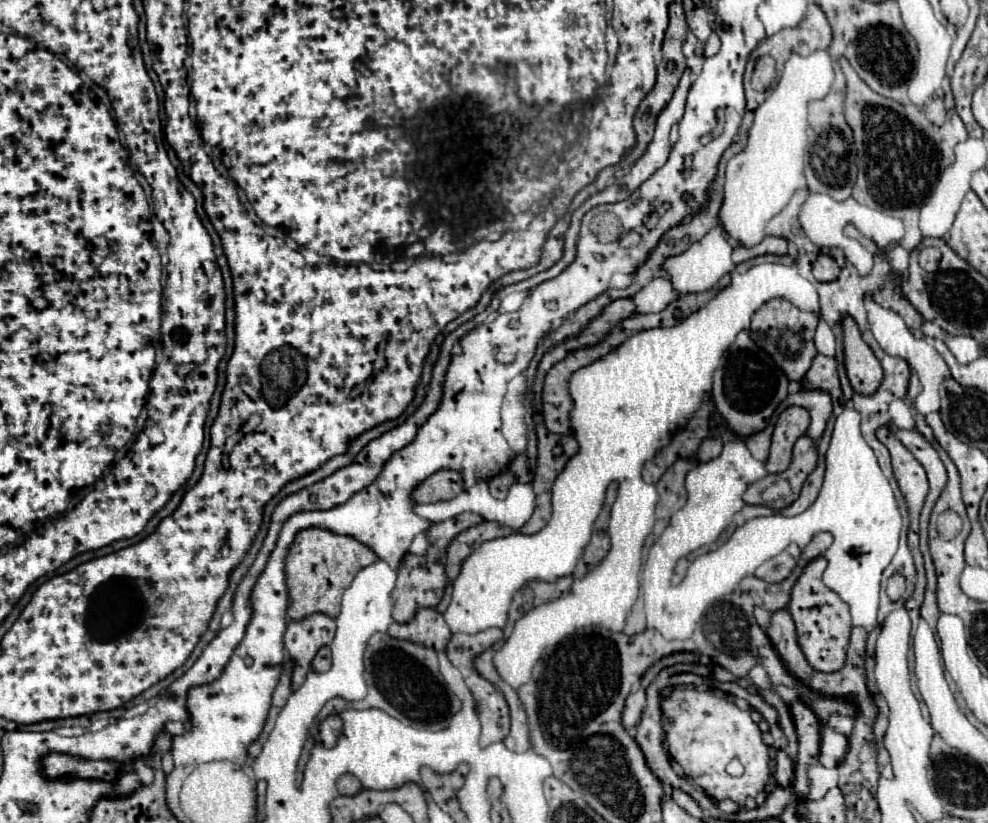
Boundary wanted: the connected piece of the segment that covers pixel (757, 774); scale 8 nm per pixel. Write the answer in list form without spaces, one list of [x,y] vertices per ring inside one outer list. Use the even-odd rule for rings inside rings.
[[[694,686],[675,687],[672,695],[662,703],[662,723],[672,757],[708,797],[714,801],[732,799],[740,807],[748,797],[764,791],[772,769],[768,747],[762,743],[762,731],[752,721],[750,713],[743,711],[725,695],[714,694],[714,689],[700,691]],[[732,759],[744,765],[740,777],[726,773]]]

